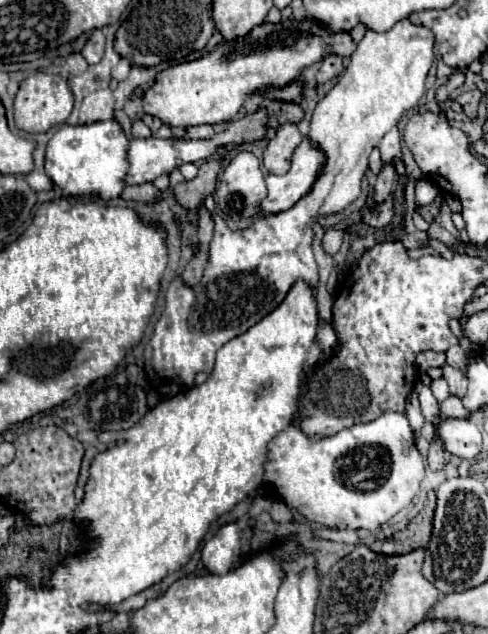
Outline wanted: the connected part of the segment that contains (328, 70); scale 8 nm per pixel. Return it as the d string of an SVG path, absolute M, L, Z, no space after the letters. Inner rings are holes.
M328 54L328 56L322 60L322 66L320 66L318 74L316 74L316 80L318 80L318 84L324 84L324 82L336 78L338 74L342 74L342 70L344 70L342 58L336 56L336 54Z

